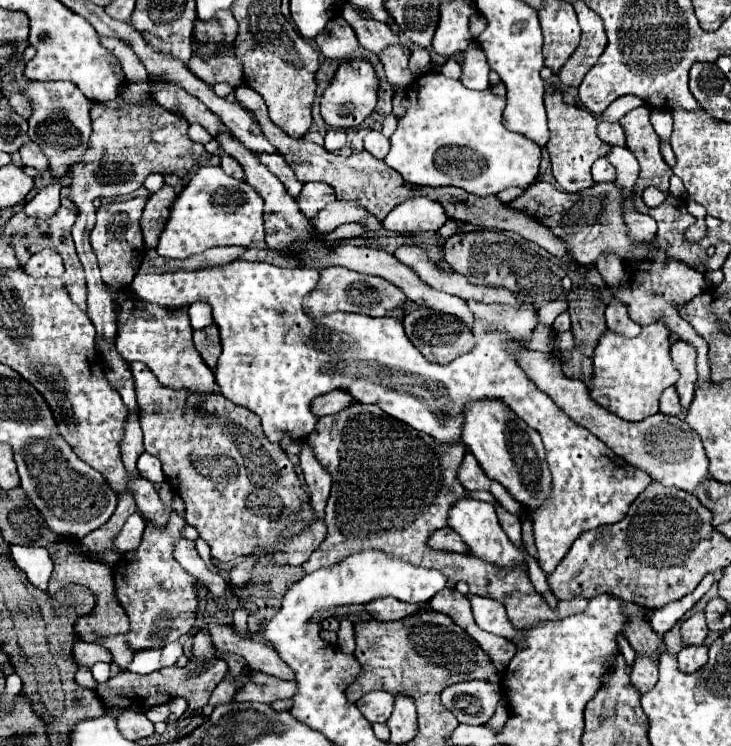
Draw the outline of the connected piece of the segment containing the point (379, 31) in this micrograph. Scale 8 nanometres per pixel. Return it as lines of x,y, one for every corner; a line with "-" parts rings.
346,4
342,8
342,18
354,28
356,36
358,36
358,42
370,50
370,52
376,52
380,54
382,50
386,50
388,46
400,46
408,56
412,54
410,46
406,46
392,30
388,24
382,24
382,22
376,22
376,20
364,20
354,8
352,4

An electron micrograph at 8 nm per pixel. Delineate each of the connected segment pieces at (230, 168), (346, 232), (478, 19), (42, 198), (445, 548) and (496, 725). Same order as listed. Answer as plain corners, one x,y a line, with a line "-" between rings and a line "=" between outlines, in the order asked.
224,154
222,156
222,170
228,174
228,176
232,176
232,178
236,178
236,180
242,180
242,168
240,168
240,164
236,164
236,160
232,160
228,154
=
342,224
340,228
336,228
332,234
326,234
324,240
328,244
334,244
340,238
356,238
356,236
364,236
364,228
360,224
=
474,12
474,14
470,16
470,32
472,32
472,38
476,40
476,38
484,32
484,28
486,28
486,18
480,16
478,12
=
54,182
46,188
42,188
30,202
26,202
24,206
24,212
28,216
34,216
34,218
50,218
56,214
56,210
60,208
60,184
=
448,526
432,532
428,538
428,546
442,552
462,552
462,554
468,552
468,546
462,542
462,538
=
497,707
494,716
490,719
490,722
485,726
490,726
490,728
494,728
494,730
502,730
506,720
509,717
509,710
505,707

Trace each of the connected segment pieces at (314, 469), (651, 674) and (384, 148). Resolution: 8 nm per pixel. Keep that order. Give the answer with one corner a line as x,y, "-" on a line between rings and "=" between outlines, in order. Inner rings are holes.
302,440
302,450
300,450
300,468
304,472
306,486
310,490
310,504
316,512
316,516
324,518
324,508
330,496
330,486
332,486
332,476
328,470
316,460
308,440
=
638,656
632,666
630,682
640,694
646,694
648,690
652,690
658,682
658,666
654,666
654,660
640,660
=
372,130
372,132
368,132
366,138
364,138
364,148
366,148
374,158
384,160
386,154
388,154
388,150
390,150
390,142
388,142
388,138
386,138
382,132

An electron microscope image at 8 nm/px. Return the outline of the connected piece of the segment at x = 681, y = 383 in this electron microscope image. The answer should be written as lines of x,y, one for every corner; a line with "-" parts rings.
676,340
672,344
672,360
676,364
676,368
680,370
680,380
676,384
676,390
680,394
680,402
682,408
686,410
694,398
694,386
698,380
698,372
696,372
696,350
694,346
690,346
684,340

